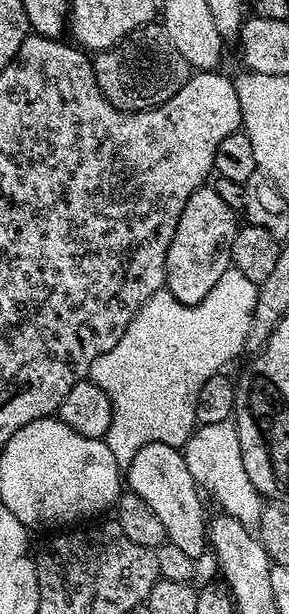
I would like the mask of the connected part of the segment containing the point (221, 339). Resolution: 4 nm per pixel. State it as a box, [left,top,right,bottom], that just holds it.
[88,267,259,467]

